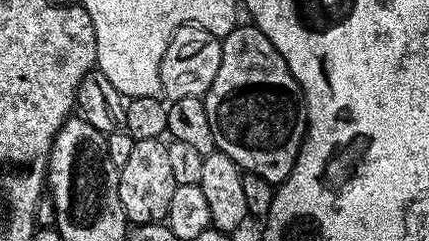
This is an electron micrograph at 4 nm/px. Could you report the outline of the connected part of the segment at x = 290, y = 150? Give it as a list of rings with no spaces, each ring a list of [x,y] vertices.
[[[238,25],[231,33],[223,36],[219,73],[215,73],[215,81],[211,81],[211,89],[203,98],[207,121],[211,121],[214,148],[227,153],[227,157],[231,157],[231,161],[235,161],[235,165],[242,172],[280,185],[295,165],[301,143],[307,134],[309,118],[305,112],[305,94],[295,81],[287,61],[283,61],[279,49],[275,49],[275,45],[267,41],[267,37],[258,27]]]

